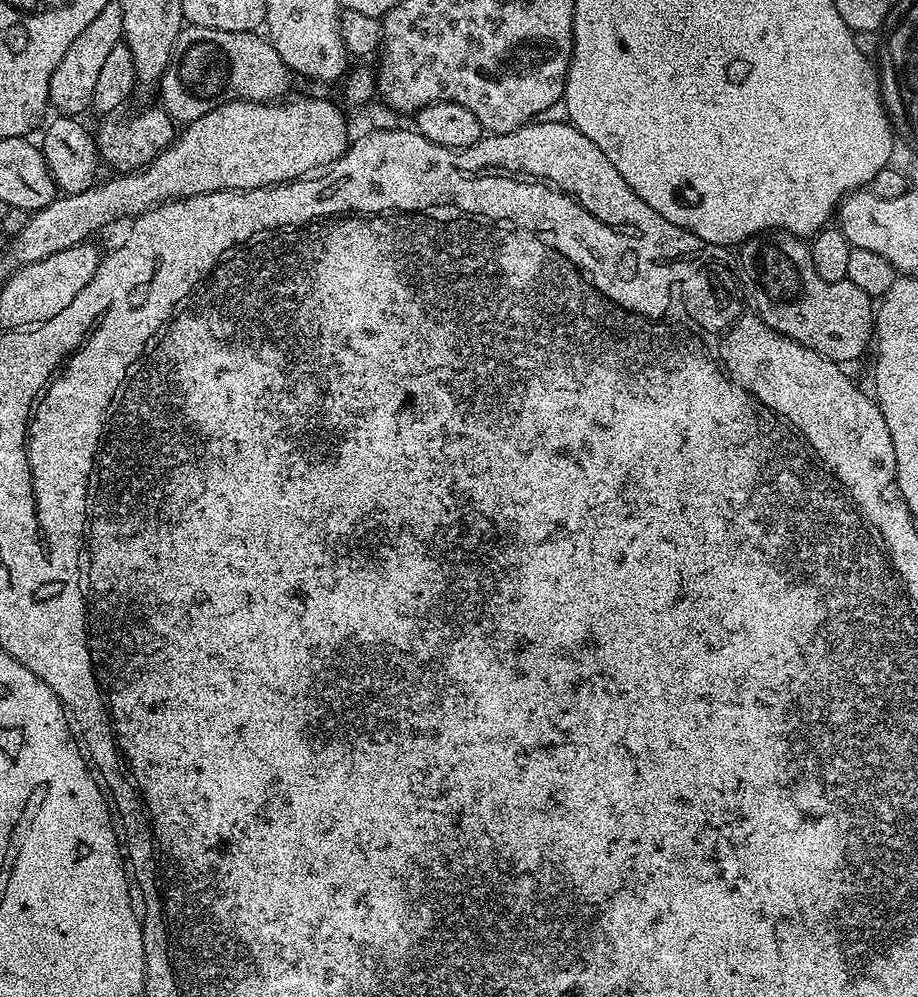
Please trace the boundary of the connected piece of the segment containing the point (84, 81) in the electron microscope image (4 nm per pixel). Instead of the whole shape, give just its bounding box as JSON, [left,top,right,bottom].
[48,2,123,118]

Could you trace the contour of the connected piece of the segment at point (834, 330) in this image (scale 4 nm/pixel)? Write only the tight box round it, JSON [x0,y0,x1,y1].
[738,230,874,366]

